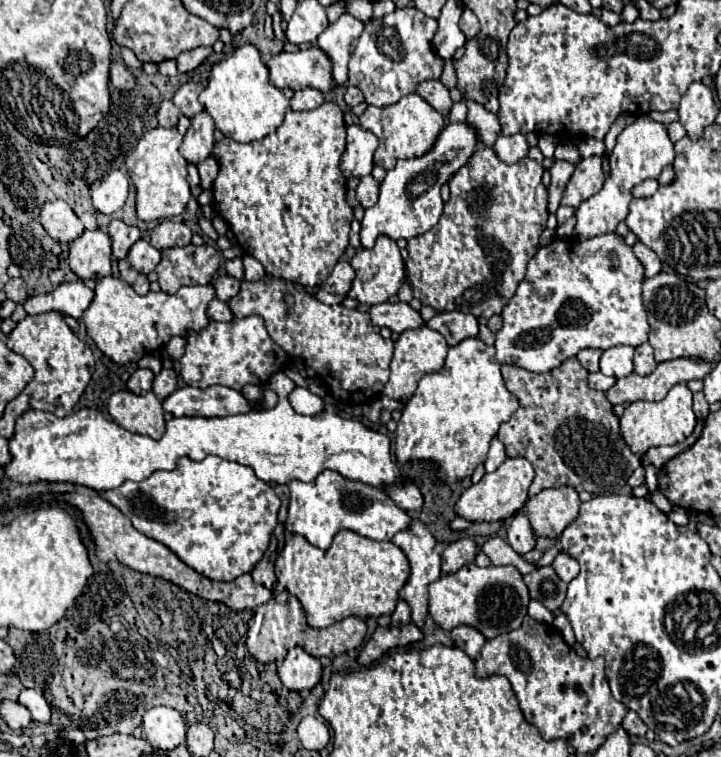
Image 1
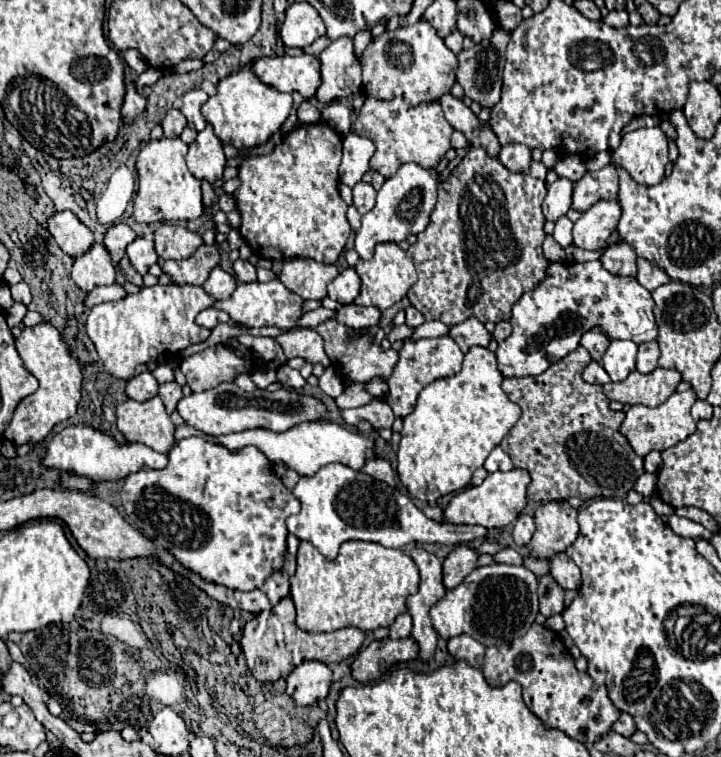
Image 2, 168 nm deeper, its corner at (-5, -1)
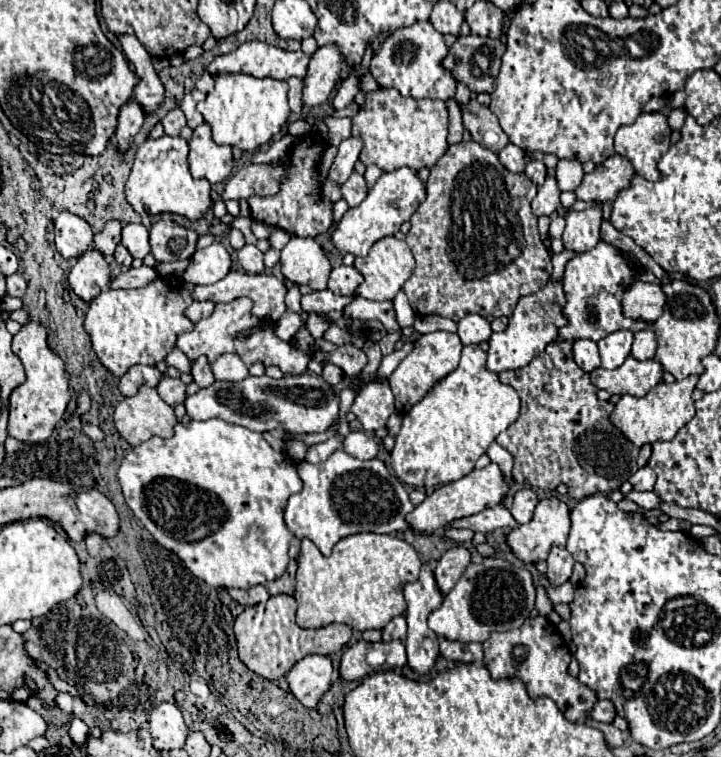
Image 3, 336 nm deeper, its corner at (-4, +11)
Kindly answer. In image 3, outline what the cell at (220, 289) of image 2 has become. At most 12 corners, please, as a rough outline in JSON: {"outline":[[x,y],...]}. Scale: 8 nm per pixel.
{"outline":[[218,242],[200,248],[186,282],[214,284],[230,272],[230,254]]}

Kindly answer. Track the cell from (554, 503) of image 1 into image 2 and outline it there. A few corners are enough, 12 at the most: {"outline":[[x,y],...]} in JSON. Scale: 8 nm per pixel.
{"outline":[[567,502],[535,510],[537,530],[527,544],[535,558],[565,552],[579,534]]}

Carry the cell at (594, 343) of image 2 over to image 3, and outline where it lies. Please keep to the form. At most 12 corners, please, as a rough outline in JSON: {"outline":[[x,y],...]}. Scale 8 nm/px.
{"outline":[[602,240],[568,260],[558,340],[650,328],[622,314],[638,280]]}

